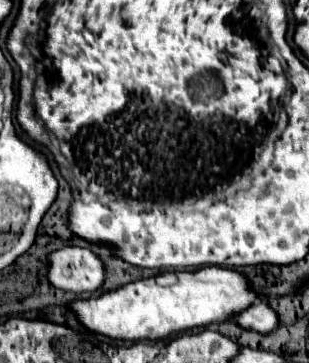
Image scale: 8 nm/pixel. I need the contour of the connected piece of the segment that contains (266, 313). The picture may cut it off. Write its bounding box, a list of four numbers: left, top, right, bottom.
[234,301,278,333]

